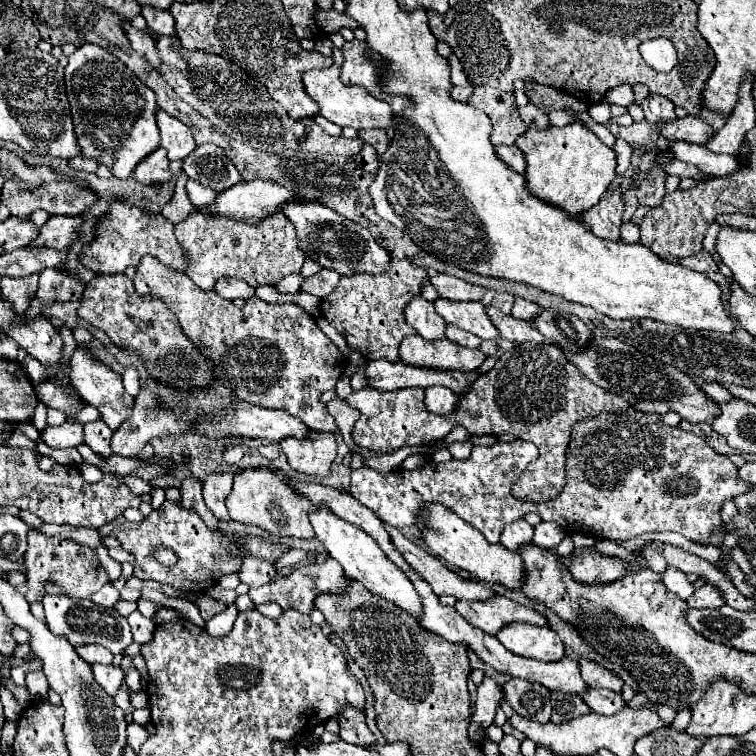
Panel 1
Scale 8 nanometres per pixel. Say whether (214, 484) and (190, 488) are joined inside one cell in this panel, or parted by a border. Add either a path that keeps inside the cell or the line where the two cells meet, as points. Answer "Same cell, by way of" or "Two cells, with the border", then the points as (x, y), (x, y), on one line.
Two cells, with the border (202, 481), (203, 499), (205, 500), (207, 507), (211, 509), (211, 511), (215, 514), (215, 517), (218, 519)

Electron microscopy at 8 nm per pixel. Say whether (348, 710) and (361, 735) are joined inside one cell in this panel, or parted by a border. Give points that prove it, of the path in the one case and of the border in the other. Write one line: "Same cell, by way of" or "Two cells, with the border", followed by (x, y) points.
Same cell, by way of (362, 734)

